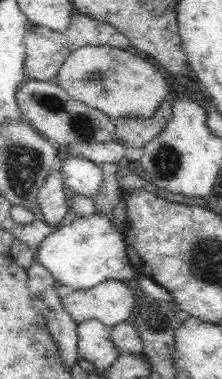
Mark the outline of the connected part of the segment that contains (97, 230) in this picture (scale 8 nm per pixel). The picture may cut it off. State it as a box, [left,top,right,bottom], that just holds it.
[34,212,139,291]

